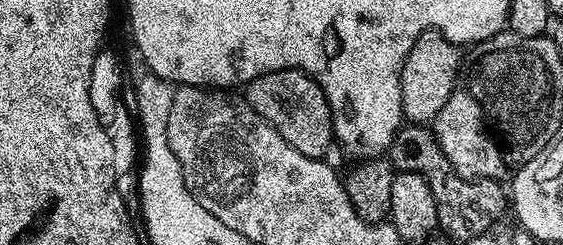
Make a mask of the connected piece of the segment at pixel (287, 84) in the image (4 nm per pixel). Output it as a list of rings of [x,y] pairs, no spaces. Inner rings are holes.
[[[296,68],[267,72],[248,81],[246,91],[248,105],[268,120],[298,154],[306,154],[311,160],[324,160],[327,152],[334,148],[332,111],[326,102],[326,94],[320,83],[305,72]]]

